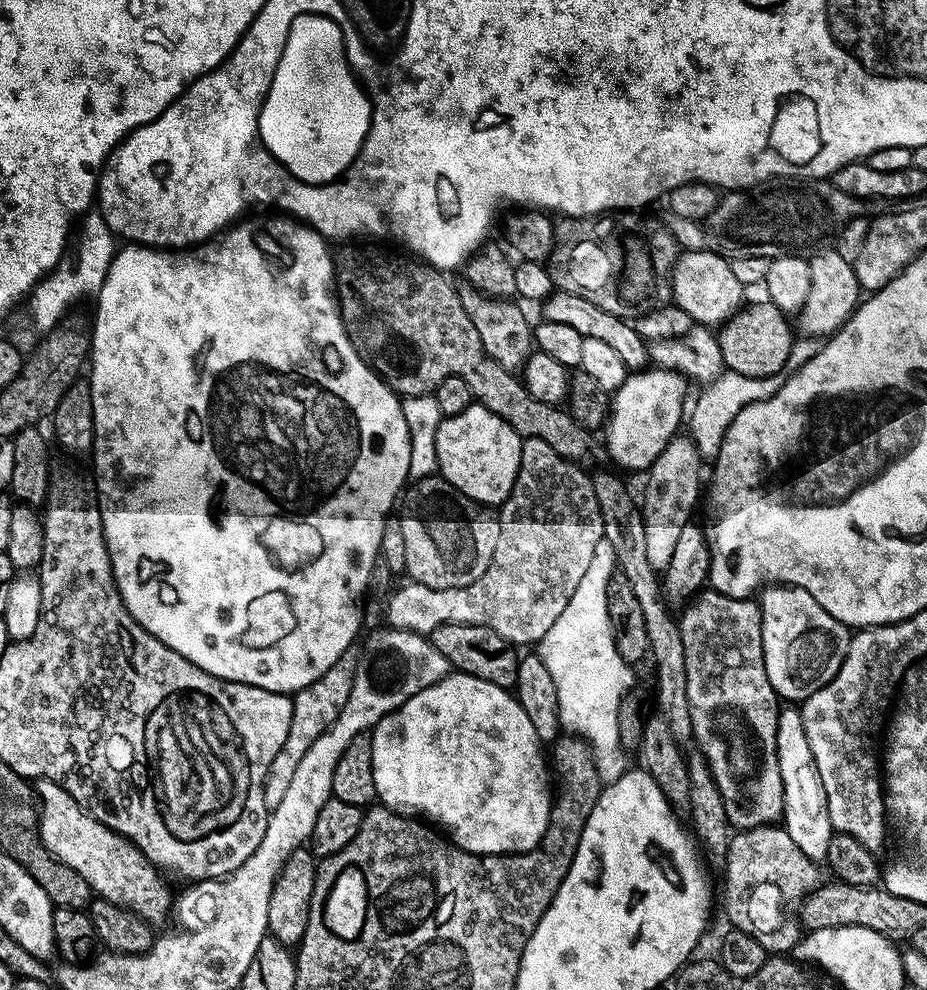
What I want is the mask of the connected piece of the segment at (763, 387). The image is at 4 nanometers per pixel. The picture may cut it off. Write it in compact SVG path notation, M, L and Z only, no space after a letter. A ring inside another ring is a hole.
M727 370L717 375L712 383L701 391L703 393L697 398L693 408L691 405L688 414L688 423L690 422L688 434L696 444L696 451L701 459L706 462L715 461L725 432L730 422L737 416L738 410L745 408L748 404L772 397L782 388L785 379L783 373L760 379L746 378L745 375Z

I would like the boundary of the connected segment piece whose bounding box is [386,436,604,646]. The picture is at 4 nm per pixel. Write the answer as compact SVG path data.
M527 437L520 446L520 469L512 487L512 495L503 504L499 505L498 508L499 515L503 519L500 520L498 546L494 546L494 558L490 562L486 574L482 574L482 578L470 582L470 586L462 586L454 590L434 590L430 586L422 586L415 582L404 582L401 588L399 585L387 597L387 623L393 628L401 628L407 632L419 632L421 634L430 634L434 629L443 624L481 624L498 634L502 634L502 638L506 638L514 646L532 643L532 645L535 645L543 640L546 630L550 630L550 626L554 626L554 622L558 622L558 614L562 614L562 610L566 610L566 602L570 602L574 590L578 590L578 582L582 582L582 574L586 574L586 570L590 567L590 558L594 558L594 550L598 546L598 542L604 539L602 512L599 510L598 500L594 494L594 486L591 484L591 475L587 471L584 473L580 468L583 467L579 463L567 460L562 454L558 454L558 450L546 446L546 442L542 442L542 438Z

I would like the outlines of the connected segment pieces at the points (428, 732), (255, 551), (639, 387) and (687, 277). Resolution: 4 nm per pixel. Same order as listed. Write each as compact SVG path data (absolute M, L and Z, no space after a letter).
M453 671L442 677L434 686L414 694L414 698L410 698L400 708L395 708L389 716L382 717L376 727L371 729L370 735L372 738L372 761L374 762L374 786L379 803L383 807L394 810L403 816L423 818L425 821L431 822L437 829L446 833L447 839L451 843L479 856L502 856L513 852L529 852L532 848L537 848L540 845L540 840L548 829L548 819L552 813L554 799L554 792L550 787L550 768L546 763L545 749L544 752L540 749L543 748L542 741L538 738L538 734L534 734L534 726L530 723L530 718L526 718L526 710L522 710L519 700L509 689L499 688L494 682L484 680L481 676L471 676L465 672Z
M260 214L260 215L264 215L264 216L256 216L256 217L254 217L254 218L253 218L253 220L248 220L248 219L249 219L249 218L244 218L244 219L241 219L241 220L240 220L240 221L239 221L239 222L237 222L237 223L235 223L235 224L233 224L233 225L231 225L231 227L229 227L229 228L228 228L228 229L227 229L227 231L225 231L225 232L224 232L224 233L223 233L223 235L221 235L221 236L220 236L220 237L219 237L219 238L213 238L213 239L211 239L211 240L209 240L209 241L207 241L207 242L205 242L205 243L203 243L203 244L197 244L197 245L195 245L195 246L193 246L193 247L191 247L191 248L185 248L185 249L183 249L183 250L161 250L161 249L158 249L158 248L146 248L146 247L144 247L144 245L142 245L142 244L134 244L134 243L131 243L131 242L128 242L128 243L125 243L125 244L124 244L124 245L123 245L123 247L121 247L121 248L120 248L120 249L119 249L119 251L117 251L117 253L116 253L116 257L114 257L114 258L113 258L113 260L112 260L112 265L111 265L111 266L110 266L110 270L109 270L109 271L108 271L108 273L107 273L107 274L106 274L106 278L105 278L105 279L104 279L104 285L102 285L102 287L101 287L101 288L100 288L100 291L99 291L99 293L98 293L98 295L97 295L97 296L96 296L96 297L95 297L95 300L94 300L94 303L96 303L96 321L94 321L94 322L93 322L93 321L91 321L91 324L90 324L90 335L91 335L91 338L92 338L92 347L91 347L91 349L90 349L90 368L91 368L91 364L92 364L92 376L91 376L91 375L90 375L90 383L91 383L91 386L92 386L92 401L93 401L93 402L94 402L94 442L93 442L93 443L92 443L92 450L91 450L91 453L90 453L90 461L91 461L91 460L92 460L92 464L93 464L93 466L94 466L94 467L96 467L96 484L95 484L95 480L94 480L94 488L95 488L95 491L96 491L96 492L97 492L97 493L98 493L98 500L99 500L99 503L100 503L100 504L101 504L101 505L102 505L102 507L101 507L101 510L100 510L100 513L101 513L101 514L102 514L102 530L103 530L103 531L104 531L104 537L105 537L105 538L106 538L106 546L107 546L107 547L108 547L108 553L109 553L109 554L110 554L110 566L111 566L111 567L112 567L112 573L113 573L113 574L114 574L114 582L115 582L115 583L116 583L116 585L117 585L117 586L118 586L118 590L119 590L119 591L120 591L120 597L121 597L121 598L122 598L122 602L123 602L123 603L124 603L124 605L125 605L125 606L126 606L126 610L127 610L127 611L128 611L128 612L129 612L129 614L130 614L130 615L131 615L131 616L132 616L132 617L134 617L134 619L136 619L136 621L138 621L138 622L139 622L139 624L140 624L140 625L141 625L141 626L143 626L143 627L144 627L144 628L145 628L145 630L147 630L147 632L149 632L149 633L150 633L150 634L154 634L154 635L155 635L155 636L156 636L156 637L158 637L158 638L159 638L159 639L160 639L160 640L161 640L161 641L162 641L162 643L164 643L164 644L165 644L165 645L166 645L166 646L170 646L170 650L174 650L174 651L175 651L175 652L177 652L177 653L178 653L178 654L182 654L182 658L186 658L186 659L187 659L187 660L189 660L189 661L190 661L190 662L194 662L194 666L198 666L198 667L199 667L199 668L201 668L201 669L202 669L202 670L206 670L206 671L207 671L207 672L208 672L208 673L210 673L210 674L211 674L211 675L212 675L212 676L216 676L216 677L217 677L217 678L219 678L219 680L233 680L233 681L234 681L234 682L238 682L238 683L239 683L239 684L249 684L249 685L250 685L250 686L258 686L258 687L259 687L259 688L261 688L261 689L262 689L262 690L270 690L270 691L271 691L271 692L282 692L282 693L285 693L285 694L295 694L295 693L297 693L297 692L300 692L300 691L302 691L302 689L303 689L303 688L305 688L305 687L306 687L306 686L310 686L310 685L311 685L311 684L313 684L313 683L314 683L314 682L315 682L315 681L316 681L316 680L317 680L317 679L318 679L318 678L322 678L322 674L326 674L326 670L330 670L330 666L334 666L334 662L338 662L338 658L342 658L342 654L343 654L343 653L344 653L344 652L347 652L347 651L349 651L349 649L351 649L351 648L352 648L352 647L353 647L353 645L352 645L352 643L354 643L354 642L355 642L355 640L356 640L356 635L358 635L358 634L359 634L359 632L360 632L360 608L359 608L359 606L358 606L358 605L356 605L356 603L358 603L358 602L359 602L359 600L360 600L360 599L362 599L362 598L363 598L363 599L365 599L365 596L366 596L366 593L367 593L367 591L368 591L368 579L369 579L369 578L370 578L370 570L371 570L371 569L372 569L372 567L373 567L373 566L374 566L374 558L375 558L375 557L376 557L376 556L378 556L378 555L380 555L380 543L381 543L381 542L382 542L382 532L383 532L383 526L384 526L384 524L385 524L385 522L386 522L386 521L387 521L387 518L388 518L388 516L389 516L389 515L390 515L390 513L391 513L391 512L392 512L392 511L393 511L393 508L394 508L394 505L395 505L395 504L396 504L396 503L397 503L397 500L398 500L398 497L399 497L399 496L400 496L400 495L401 495L401 492L402 492L402 489L403 489L403 488L404 488L404 487L405 487L405 484L406 484L406 481L407 481L407 480L408 480L408 471L409 471L409 470L410 470L410 434L409 434L409 433L408 433L408 427L407 427L407 426L406 426L406 418L405 418L405 417L404 417L404 415L403 415L403 414L402 414L402 400L401 400L401 397L399 397L399 396L397 396L397 395L396 395L396 393L395 393L395 392L393 392L393 391L392 391L392 389L391 389L391 388L389 388L389 386L388 386L388 383L387 383L387 382L385 382L385 380L383 380L383 379L382 379L382 377L381 377L381 376L379 376L379 374L377 374L377 373L376 373L376 371L374 371L374 370L373 370L373 369L372 369L372 368L371 368L371 366L370 366L370 365L368 365L368 363L367 363L367 362L365 362L365 361L364 361L364 360L363 360L363 359L362 359L362 357L360 357L360 356L359 356L359 355L358 355L358 353L356 353L356 351L355 351L355 350L354 350L354 346L353 346L353 345L352 345L352 343L351 343L351 342L350 342L350 338L349 338L349 337L348 337L348 331L347 331L347 330L345 330L345 328L344 328L344 320L343 320L343 319L342 319L342 317L341 317L341 316L340 316L340 305L339 305L339 303L338 303L338 296L337 296L337 293L336 293L336 292L335 292L335 291L334 291L334 268L333 268L333 272L332 272L332 256L331 256L331 254L330 254L330 253L328 253L328 248L330 248L330 244L329 244L329 241L327 241L327 240L325 240L325 239L324 239L324 237L323 237L323 236L320 236L320 235L319 235L319 234L318 234L318 233L316 233L316 231L314 231L314 230L313 230L313 228L309 228L309 227L308 227L308 225L307 225L307 224L301 224L301 223L300 223L300 221L298 221L298 220L293 220L293 219L291 219L291 218L289 218L289 217L288 217L288 216L287 216L287 215L284 215L284 214L275 214L275 215L276 215L276 216L268 216L268 215L272 215L272 214Z
M659 366L649 367L647 370L636 370L629 374L622 382L622 386L617 388L610 396L610 415L606 421L606 427L602 435L608 443L608 452L612 455L612 460L620 468L629 468L632 472L643 473L652 467L652 464L662 454L662 450L677 435L676 427L686 416L686 404L684 408L684 395L688 388L685 377L670 368Z
M716 250L681 251L676 267L672 270L672 300L676 307L690 314L696 326L723 325L740 311L745 303L744 292L746 285L734 278L731 263Z

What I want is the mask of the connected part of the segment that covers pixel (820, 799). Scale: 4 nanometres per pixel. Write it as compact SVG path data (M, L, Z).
M788 706L781 711L778 718L776 749L784 787L782 827L790 834L790 838L794 838L798 850L802 850L806 858L817 862L827 861L830 838L834 829L826 802L826 786L822 786L822 778L818 774L814 754L810 754L810 742L806 742L806 730L802 726L802 718L795 707Z

